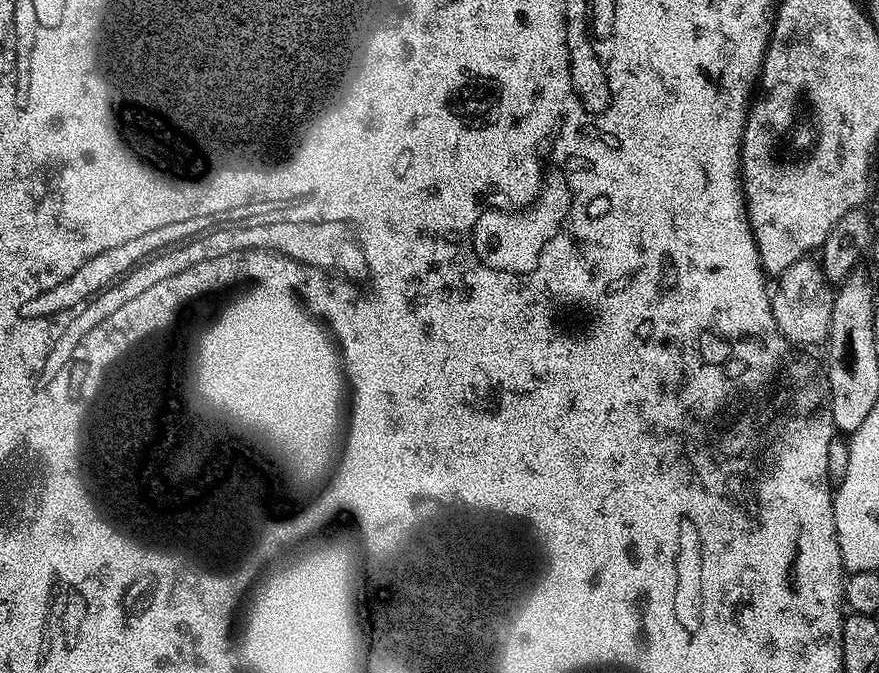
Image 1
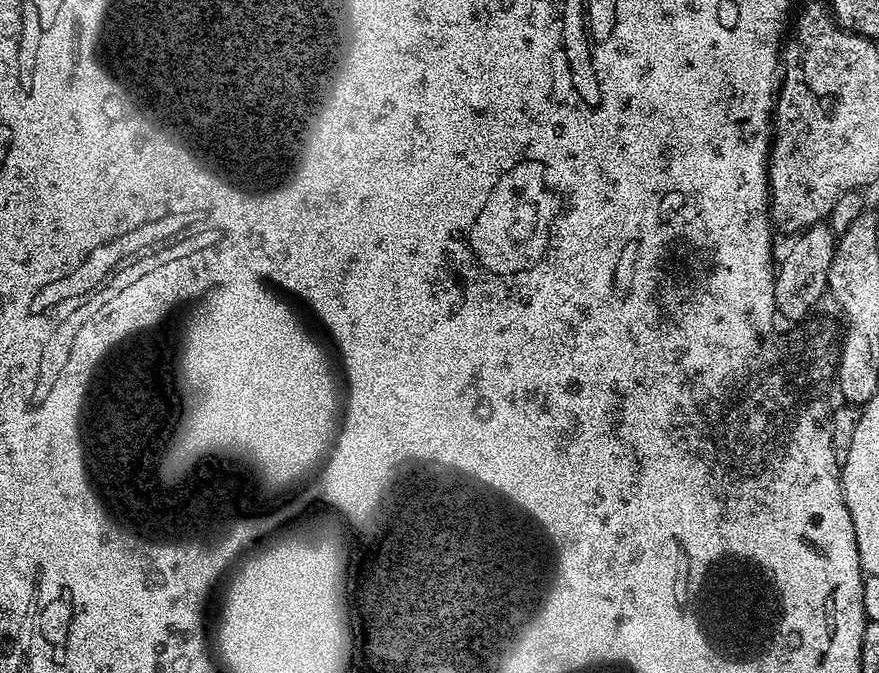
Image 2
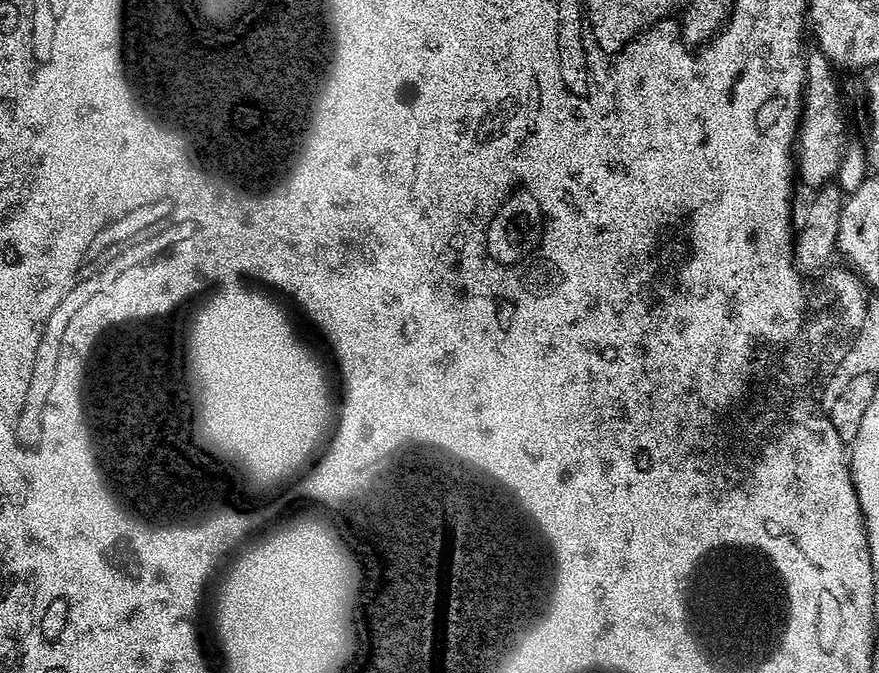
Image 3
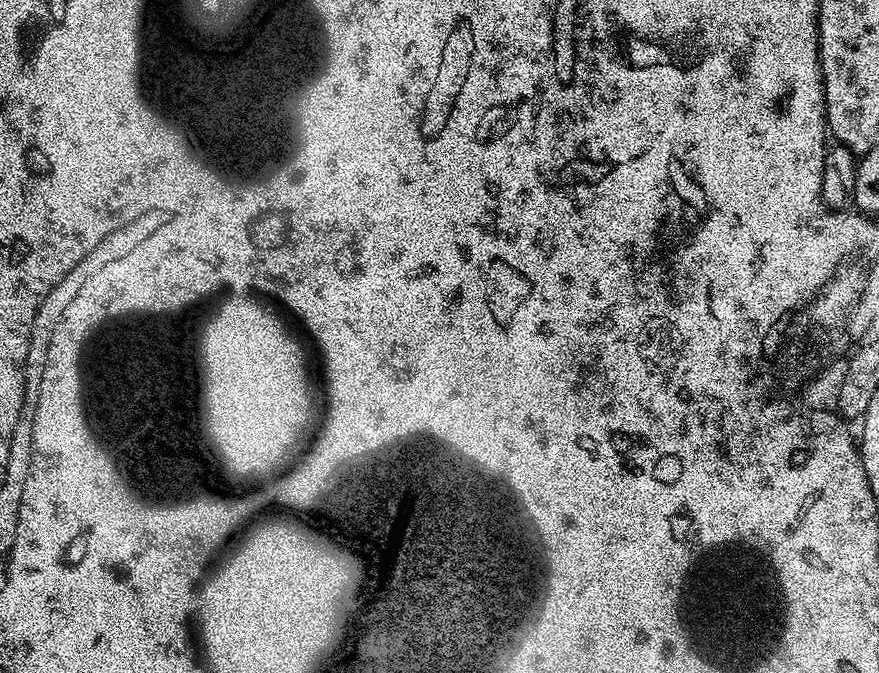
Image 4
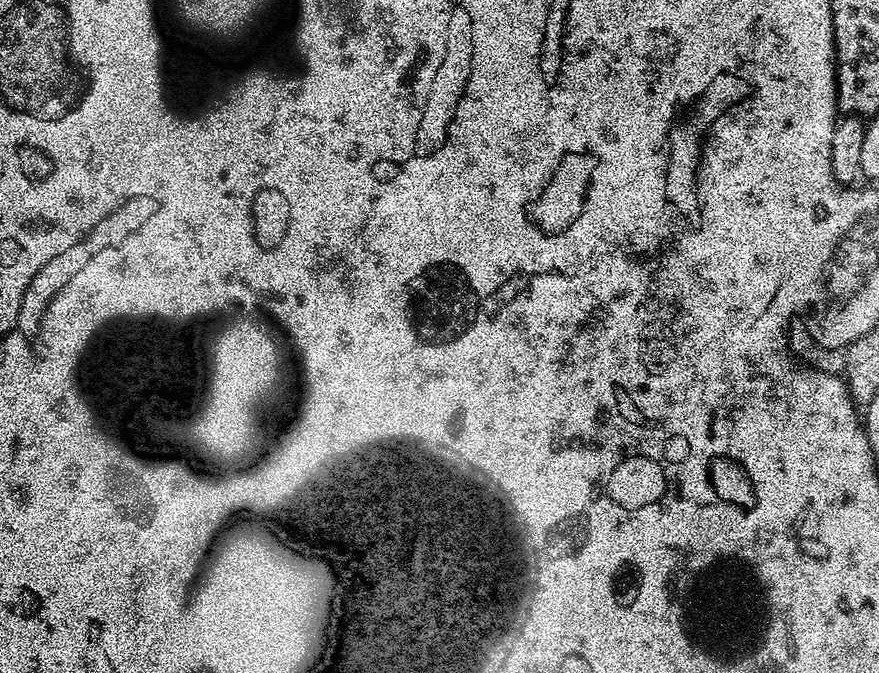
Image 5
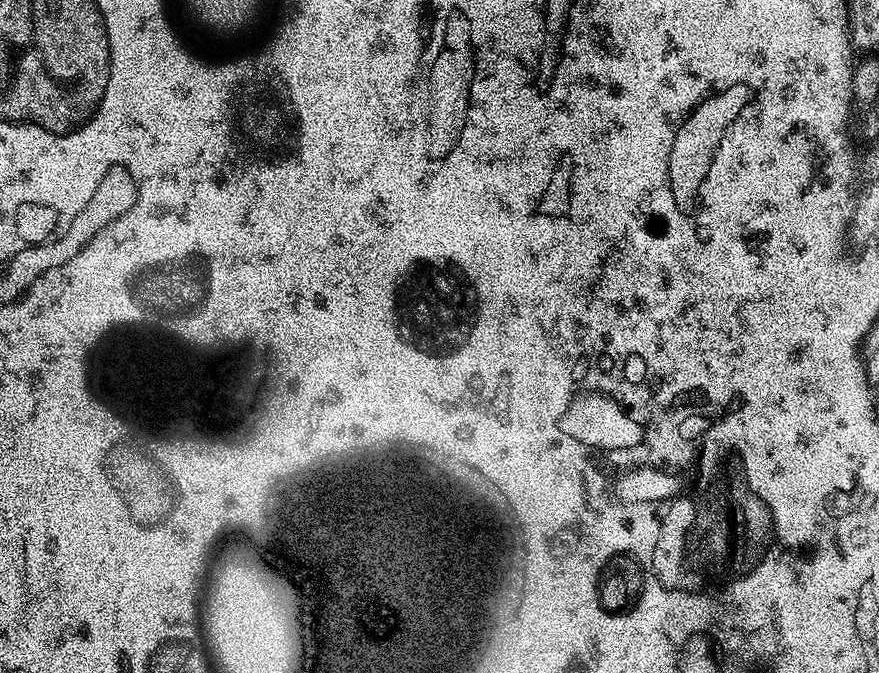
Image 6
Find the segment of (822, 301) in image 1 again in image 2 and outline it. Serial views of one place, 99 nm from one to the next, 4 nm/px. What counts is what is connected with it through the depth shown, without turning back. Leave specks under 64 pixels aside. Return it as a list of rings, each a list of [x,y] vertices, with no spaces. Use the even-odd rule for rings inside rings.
[[[824,222],[803,230],[793,240],[794,244],[778,266],[775,280],[775,304],[779,315],[792,321],[805,321],[812,309],[826,294],[830,264],[836,253],[837,237]]]

